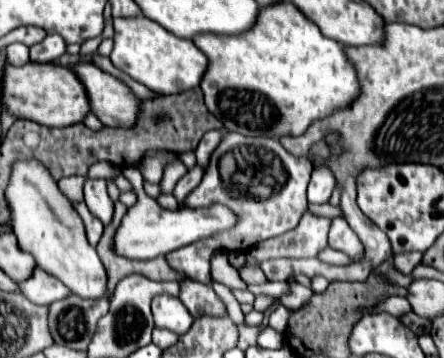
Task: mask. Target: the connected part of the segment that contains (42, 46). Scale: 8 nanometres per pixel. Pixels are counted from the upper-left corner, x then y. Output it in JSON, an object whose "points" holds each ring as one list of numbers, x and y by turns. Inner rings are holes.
{"points":[[48,35,42,43,30,47,30,61,56,61,66,53,66,43,60,35]]}

